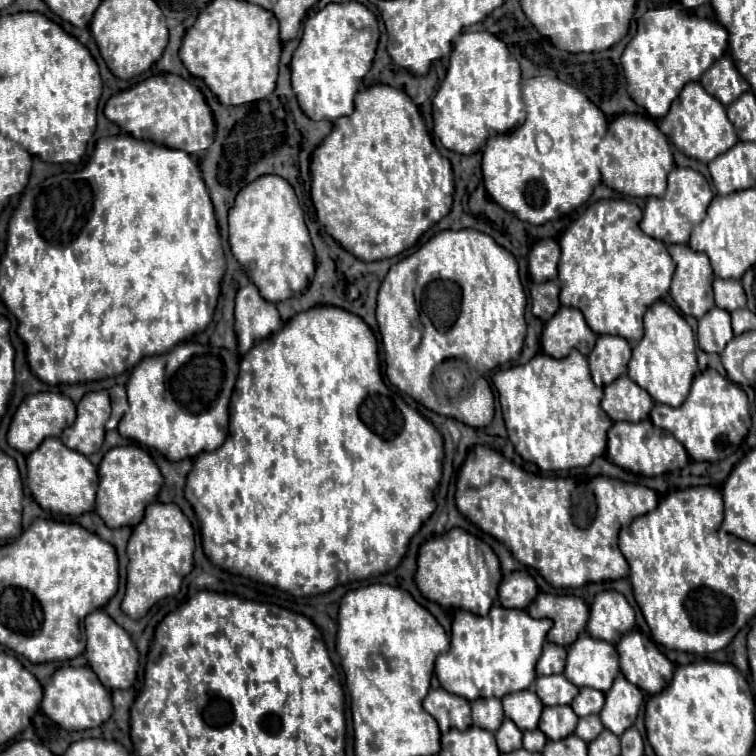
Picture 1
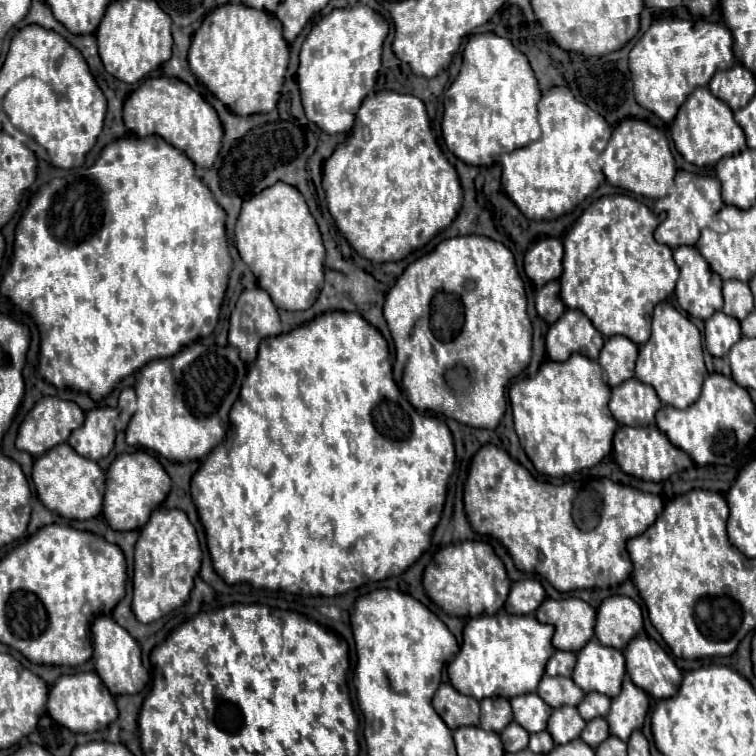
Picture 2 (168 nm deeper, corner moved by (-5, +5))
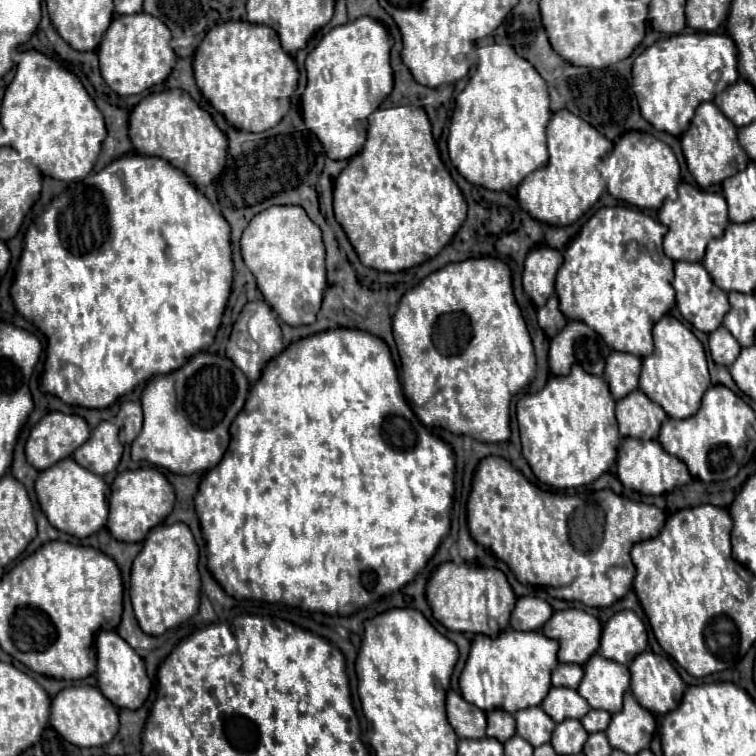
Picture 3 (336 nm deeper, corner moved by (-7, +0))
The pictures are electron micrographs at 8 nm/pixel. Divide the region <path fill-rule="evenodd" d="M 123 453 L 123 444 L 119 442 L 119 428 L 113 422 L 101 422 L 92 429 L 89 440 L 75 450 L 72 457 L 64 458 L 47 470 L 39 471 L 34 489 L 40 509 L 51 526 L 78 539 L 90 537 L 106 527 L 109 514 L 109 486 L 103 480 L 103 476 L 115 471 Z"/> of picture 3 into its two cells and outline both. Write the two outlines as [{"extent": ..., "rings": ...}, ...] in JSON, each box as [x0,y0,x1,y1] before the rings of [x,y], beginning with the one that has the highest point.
[{"extent":[72,422,123,477],"rings":[[[101,422],[92,429],[89,440],[75,450],[72,457],[83,469],[103,477],[115,471],[123,453],[119,428],[113,422]]]},{"extent":[34,457,109,539],"rings":[[[73,457],[64,458],[51,468],[39,471],[34,489],[40,509],[51,526],[78,539],[90,537],[104,529],[109,514],[109,486],[103,479],[83,469]]]}]

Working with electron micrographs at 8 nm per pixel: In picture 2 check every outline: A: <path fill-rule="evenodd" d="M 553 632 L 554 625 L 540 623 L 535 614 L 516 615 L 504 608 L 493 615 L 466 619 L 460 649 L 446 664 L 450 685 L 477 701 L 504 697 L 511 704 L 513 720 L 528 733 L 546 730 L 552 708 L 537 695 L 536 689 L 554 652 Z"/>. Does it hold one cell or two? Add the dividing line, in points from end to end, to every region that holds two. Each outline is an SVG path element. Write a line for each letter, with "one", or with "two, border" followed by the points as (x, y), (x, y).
A: two, border (535, 692), (517, 694), (508, 699)

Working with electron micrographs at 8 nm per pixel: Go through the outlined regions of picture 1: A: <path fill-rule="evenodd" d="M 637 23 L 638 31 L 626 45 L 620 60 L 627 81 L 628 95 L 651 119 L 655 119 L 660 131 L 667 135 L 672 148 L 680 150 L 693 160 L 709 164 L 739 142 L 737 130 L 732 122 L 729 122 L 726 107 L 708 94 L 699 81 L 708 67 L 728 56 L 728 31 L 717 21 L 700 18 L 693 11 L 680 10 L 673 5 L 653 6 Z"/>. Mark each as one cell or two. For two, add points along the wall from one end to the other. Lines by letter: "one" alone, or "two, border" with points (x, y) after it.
A: two, border (698, 81), (690, 81), (671, 102), (667, 112), (656, 122)

